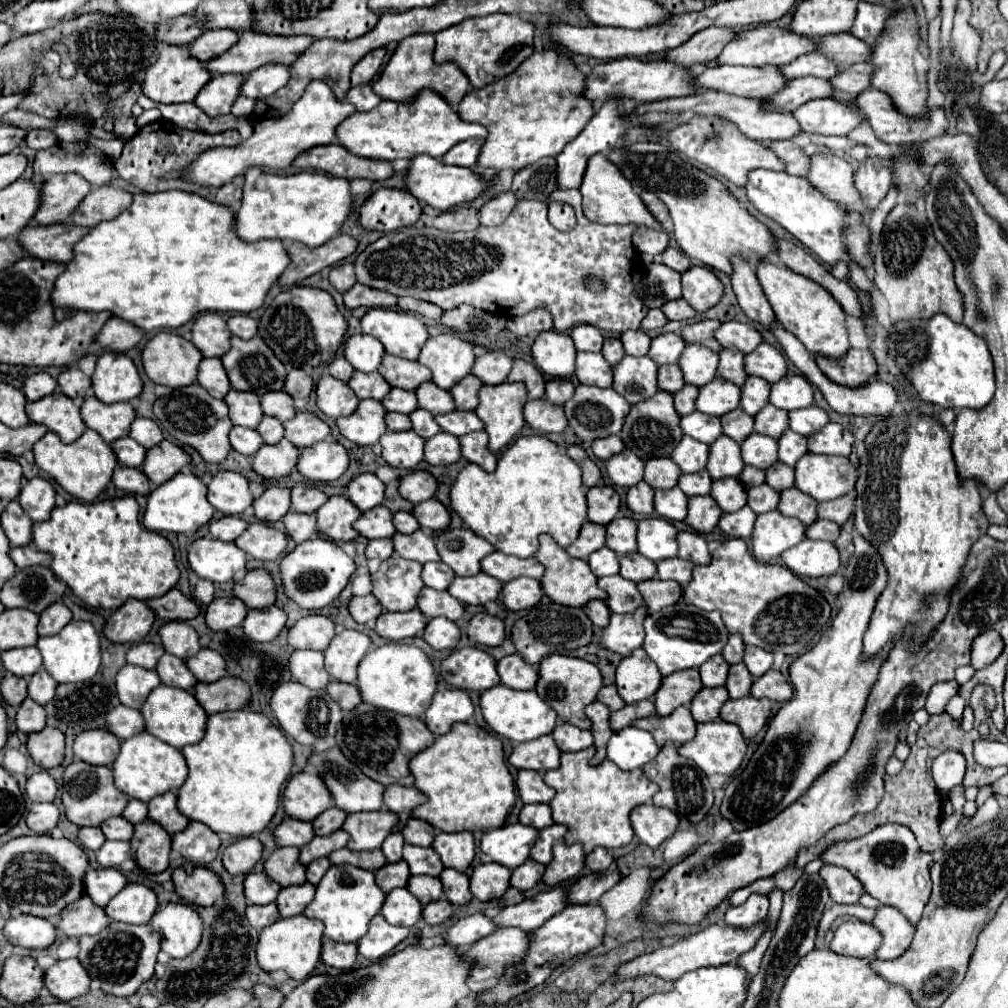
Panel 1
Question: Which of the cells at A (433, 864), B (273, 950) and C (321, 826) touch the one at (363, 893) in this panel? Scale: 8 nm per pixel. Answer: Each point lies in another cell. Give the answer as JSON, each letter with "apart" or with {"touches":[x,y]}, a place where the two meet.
{"A":"apart","B":{"touches":[316,919]},"C":"apart"}

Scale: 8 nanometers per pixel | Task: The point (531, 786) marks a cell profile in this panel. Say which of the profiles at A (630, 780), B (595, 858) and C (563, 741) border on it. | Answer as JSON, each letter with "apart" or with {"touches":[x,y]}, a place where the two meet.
{"A":{"touches":[548,786]},"B":"apart","C":"apart"}

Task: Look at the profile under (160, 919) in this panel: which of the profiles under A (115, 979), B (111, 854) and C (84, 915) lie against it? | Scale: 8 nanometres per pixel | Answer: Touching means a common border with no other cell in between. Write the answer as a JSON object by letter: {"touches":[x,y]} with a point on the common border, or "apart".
{"A":{"touches":[158,933]},"B":"apart","C":"apart"}

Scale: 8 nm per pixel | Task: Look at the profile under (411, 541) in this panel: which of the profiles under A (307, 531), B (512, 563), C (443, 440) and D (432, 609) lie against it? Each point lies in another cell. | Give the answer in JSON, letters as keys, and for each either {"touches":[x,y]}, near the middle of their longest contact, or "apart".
{"A":"apart","B":"apart","C":"apart","D":"apart"}

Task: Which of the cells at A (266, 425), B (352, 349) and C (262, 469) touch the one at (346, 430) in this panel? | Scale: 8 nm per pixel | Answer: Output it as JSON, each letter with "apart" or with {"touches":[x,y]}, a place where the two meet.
{"A":"apart","B":"apart","C":"apart"}

